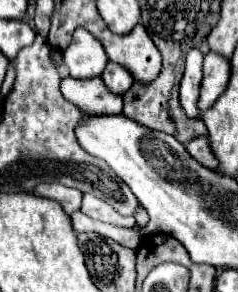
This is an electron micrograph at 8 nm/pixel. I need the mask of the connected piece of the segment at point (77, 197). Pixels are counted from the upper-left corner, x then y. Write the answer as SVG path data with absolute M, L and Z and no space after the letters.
M43 182L43 184L37 184L33 188L33 192L37 196L57 200L67 214L73 214L75 210L81 208L83 194L79 190L75 190L75 188L69 188L69 186L63 186L63 184L47 184L47 182Z

